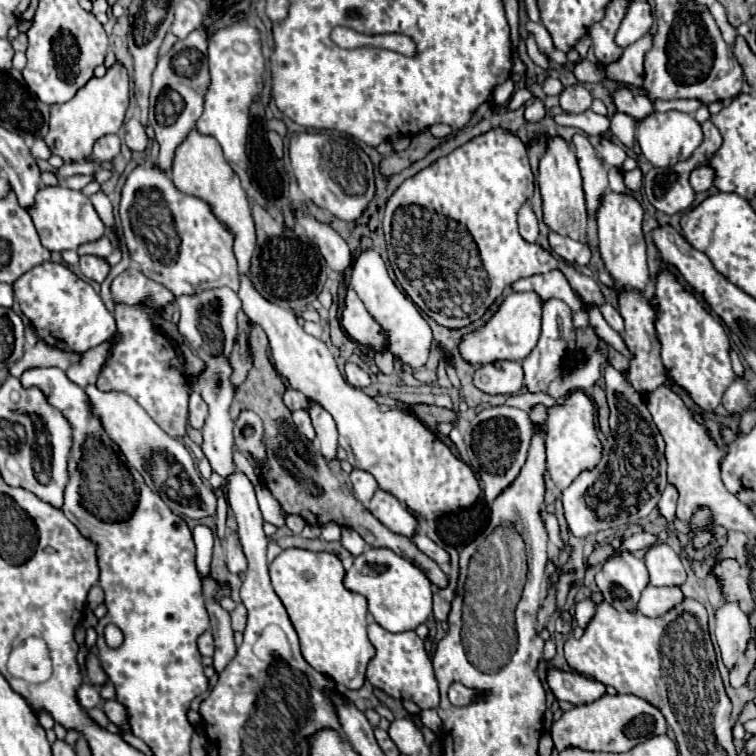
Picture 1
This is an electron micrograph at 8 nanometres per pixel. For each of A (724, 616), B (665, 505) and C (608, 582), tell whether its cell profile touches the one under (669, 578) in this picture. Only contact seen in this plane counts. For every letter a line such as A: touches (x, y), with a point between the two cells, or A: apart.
A: apart
B: apart
C: touches (647, 570)

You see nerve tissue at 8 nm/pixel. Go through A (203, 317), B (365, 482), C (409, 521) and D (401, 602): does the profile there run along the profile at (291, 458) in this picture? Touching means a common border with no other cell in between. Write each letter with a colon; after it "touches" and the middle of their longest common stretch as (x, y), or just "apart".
A: touches (231, 403)
B: touches (356, 496)
C: touches (384, 524)
D: touches (403, 557)

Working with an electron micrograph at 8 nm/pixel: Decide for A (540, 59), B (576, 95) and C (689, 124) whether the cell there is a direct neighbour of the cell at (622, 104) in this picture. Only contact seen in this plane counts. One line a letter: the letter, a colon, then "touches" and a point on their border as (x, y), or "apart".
A: apart
B: apart
C: touches (644, 118)

